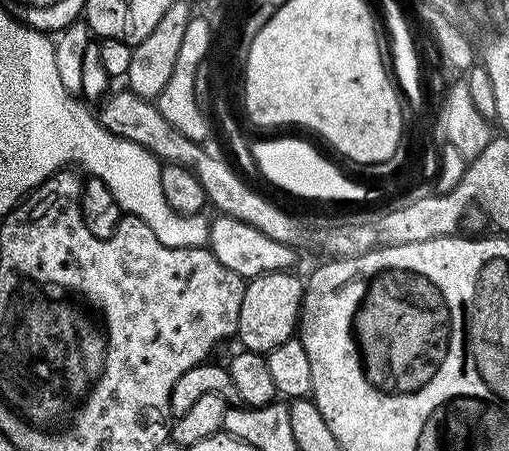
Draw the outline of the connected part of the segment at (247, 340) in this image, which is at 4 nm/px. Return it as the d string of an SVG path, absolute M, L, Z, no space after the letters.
M296 271L268 272L262 276L252 277L245 285L243 306L239 306L239 326L236 339L241 340L240 347L246 352L268 354L275 346L283 346L283 342L294 339L301 318L301 303L305 297L305 280L296 276Z

